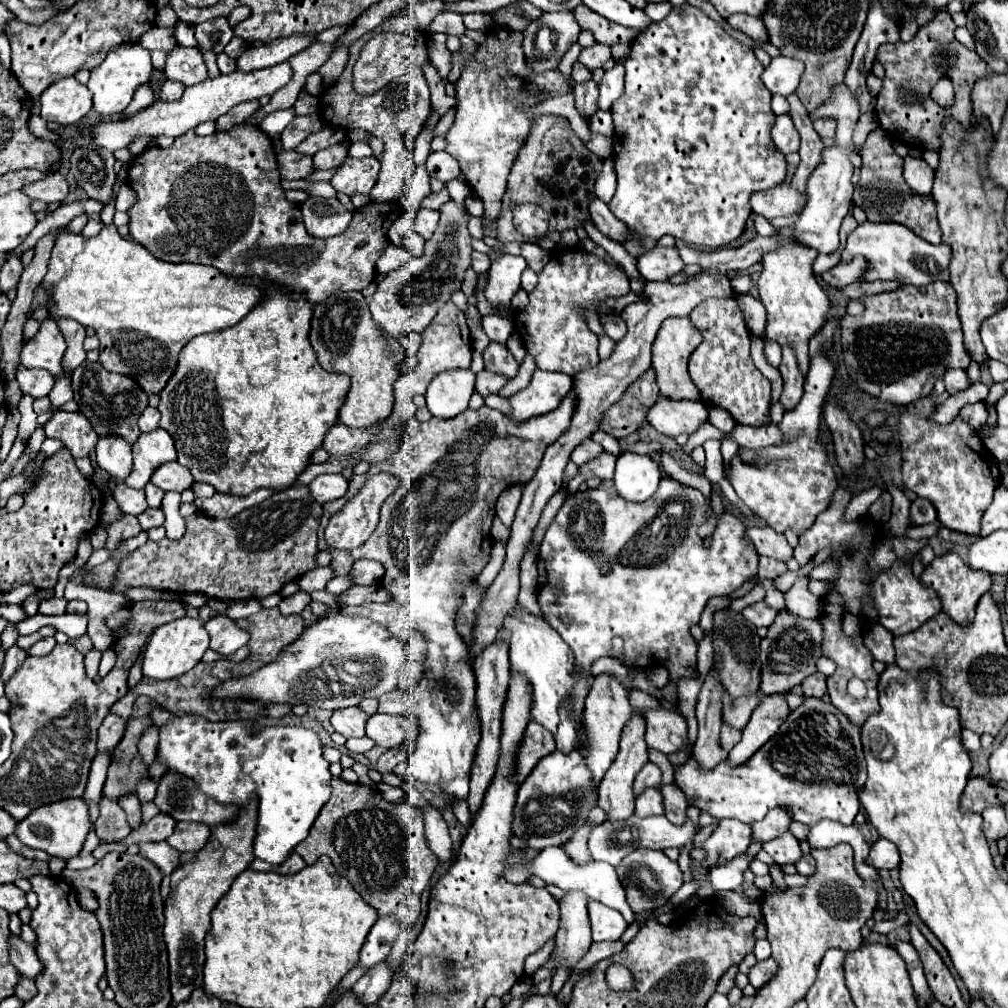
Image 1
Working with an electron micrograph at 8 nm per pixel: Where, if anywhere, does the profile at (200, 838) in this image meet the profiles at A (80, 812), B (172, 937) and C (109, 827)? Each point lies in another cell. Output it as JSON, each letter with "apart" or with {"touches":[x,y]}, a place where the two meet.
{"A":"apart","B":{"touches":[206,842]},"C":"apart"}

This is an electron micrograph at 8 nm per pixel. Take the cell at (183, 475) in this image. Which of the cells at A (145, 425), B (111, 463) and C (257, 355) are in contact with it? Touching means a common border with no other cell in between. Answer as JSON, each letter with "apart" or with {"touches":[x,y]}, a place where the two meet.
{"A":"apart","B":"apart","C":{"touches":[187,468]}}

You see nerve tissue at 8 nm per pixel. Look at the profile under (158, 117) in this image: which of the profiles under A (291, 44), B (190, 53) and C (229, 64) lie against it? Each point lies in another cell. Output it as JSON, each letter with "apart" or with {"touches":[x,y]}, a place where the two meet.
{"A":{"touches":[261,68]},"B":{"touches":[197,83]},"C":{"touches":[229,73]}}

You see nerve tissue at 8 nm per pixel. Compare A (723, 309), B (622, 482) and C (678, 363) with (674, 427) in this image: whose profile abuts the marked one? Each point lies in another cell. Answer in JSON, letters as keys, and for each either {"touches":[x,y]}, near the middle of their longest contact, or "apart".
{"A":{"touches":[704,404]},"B":"apart","C":{"touches":[680,398]}}

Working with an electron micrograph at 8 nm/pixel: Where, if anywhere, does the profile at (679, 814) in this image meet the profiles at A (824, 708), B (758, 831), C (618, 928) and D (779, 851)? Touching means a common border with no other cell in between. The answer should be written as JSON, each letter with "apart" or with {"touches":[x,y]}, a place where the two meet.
{"A":{"touches":[682,791]},"B":"apart","C":"apart","D":"apart"}

